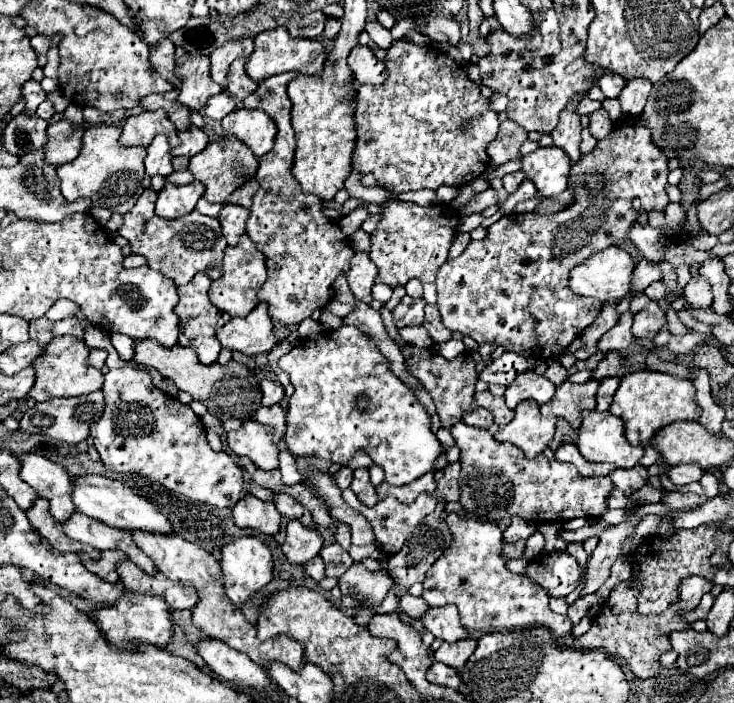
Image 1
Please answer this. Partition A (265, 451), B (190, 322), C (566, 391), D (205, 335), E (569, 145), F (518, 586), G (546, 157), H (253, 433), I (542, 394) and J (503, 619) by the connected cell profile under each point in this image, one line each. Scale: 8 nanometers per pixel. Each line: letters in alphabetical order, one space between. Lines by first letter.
A H
B D
C
E
F J
G
I

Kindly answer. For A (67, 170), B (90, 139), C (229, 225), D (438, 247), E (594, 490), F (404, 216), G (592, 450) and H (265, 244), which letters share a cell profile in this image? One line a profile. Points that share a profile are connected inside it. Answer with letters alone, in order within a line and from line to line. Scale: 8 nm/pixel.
A B
C
D F
E
G
H

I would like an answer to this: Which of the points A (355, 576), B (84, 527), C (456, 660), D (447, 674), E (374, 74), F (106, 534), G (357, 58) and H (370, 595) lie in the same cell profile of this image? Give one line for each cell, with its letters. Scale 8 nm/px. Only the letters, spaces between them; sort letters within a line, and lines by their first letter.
A H
B F
C
D
E G

